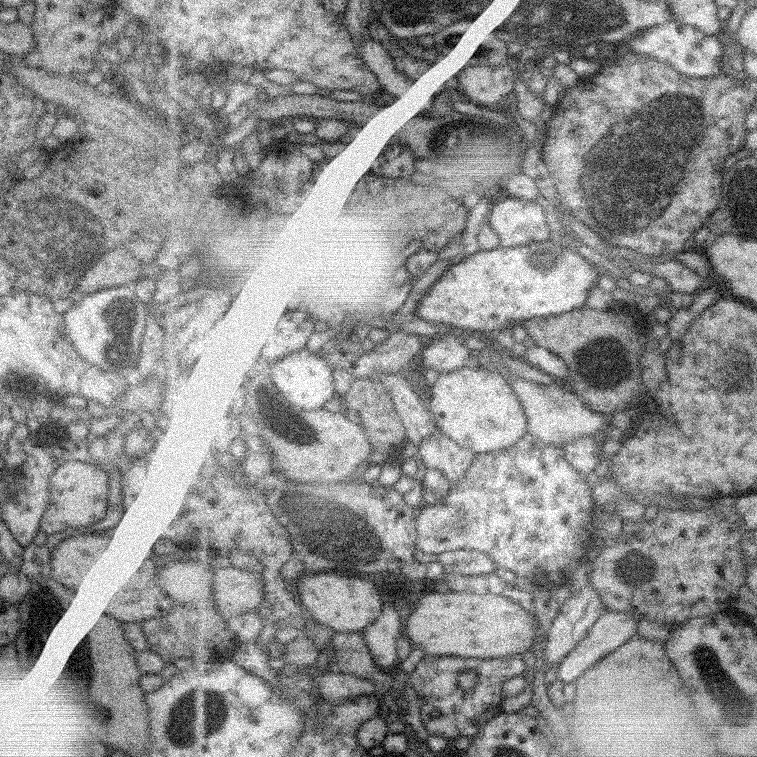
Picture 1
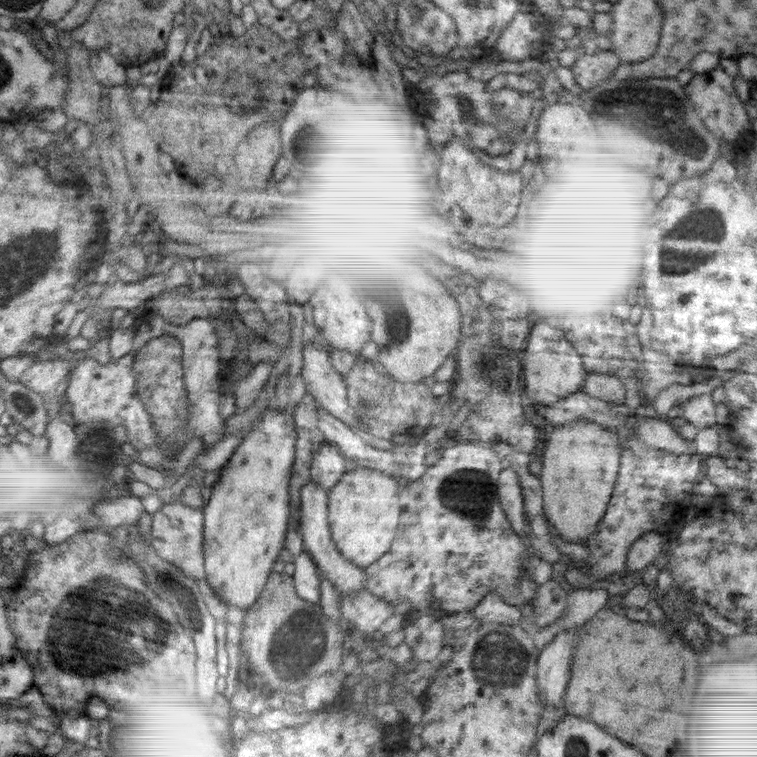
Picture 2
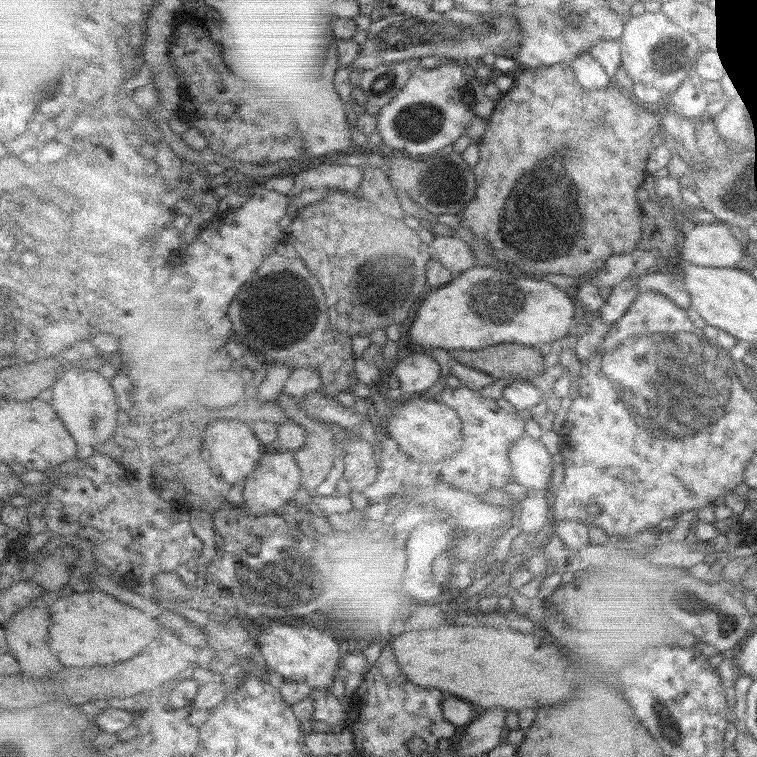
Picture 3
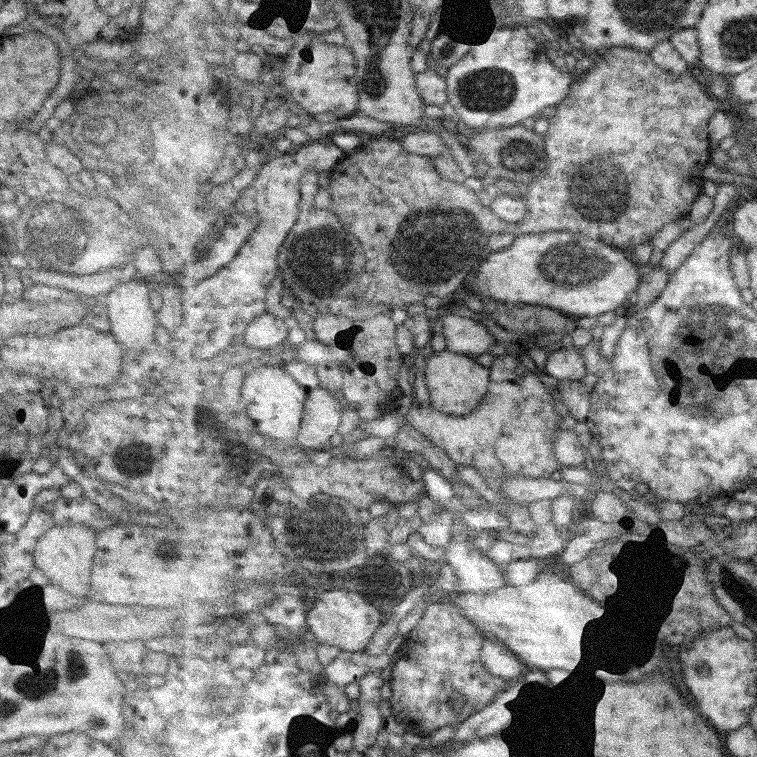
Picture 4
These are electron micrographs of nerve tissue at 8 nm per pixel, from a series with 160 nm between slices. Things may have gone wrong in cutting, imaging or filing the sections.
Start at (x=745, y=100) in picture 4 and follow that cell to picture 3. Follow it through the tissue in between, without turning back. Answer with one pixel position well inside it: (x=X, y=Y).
(x=692, y=103)

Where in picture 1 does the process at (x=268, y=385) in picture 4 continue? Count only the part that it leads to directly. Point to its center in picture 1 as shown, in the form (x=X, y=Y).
(x=305, y=379)

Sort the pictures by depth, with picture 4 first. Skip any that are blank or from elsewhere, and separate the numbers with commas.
4, 3, 1, 2

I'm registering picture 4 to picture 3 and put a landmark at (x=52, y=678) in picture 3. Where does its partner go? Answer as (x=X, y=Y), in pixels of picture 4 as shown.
(x=87, y=613)

